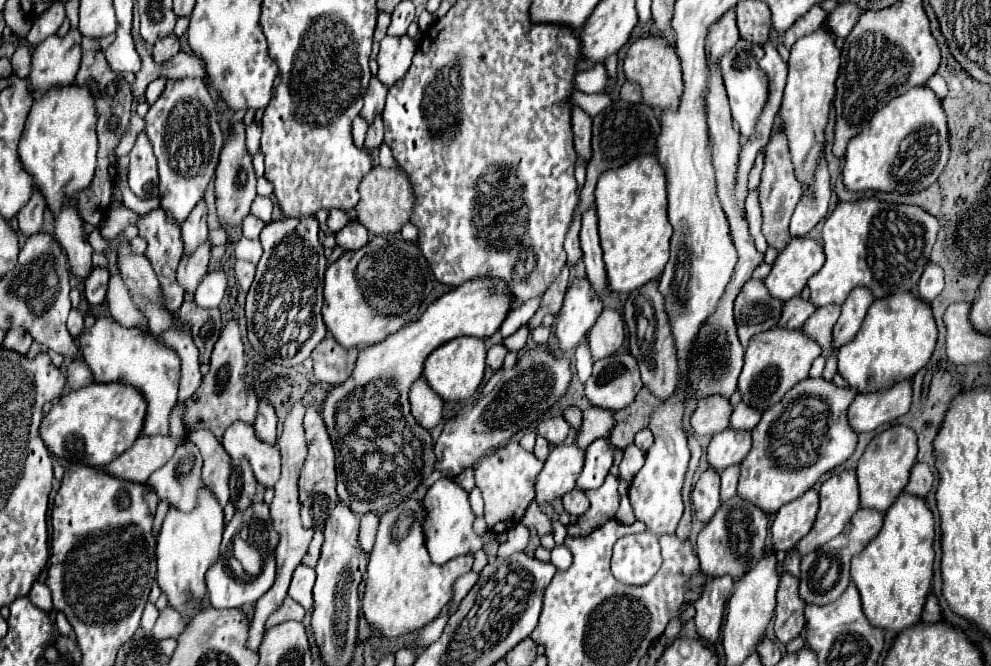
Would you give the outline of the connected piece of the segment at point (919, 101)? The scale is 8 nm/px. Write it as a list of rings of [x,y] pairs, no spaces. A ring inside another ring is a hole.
[[[917,86],[877,110],[869,120],[869,128],[851,138],[845,152],[843,182],[853,192],[897,190],[901,194],[913,194],[937,182],[947,158],[949,130],[941,100],[931,88]]]

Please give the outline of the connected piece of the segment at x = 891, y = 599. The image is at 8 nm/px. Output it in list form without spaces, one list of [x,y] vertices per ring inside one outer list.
[[[899,494],[885,512],[881,536],[851,560],[851,578],[859,590],[865,618],[871,626],[901,632],[921,620],[923,604],[933,580],[933,514],[923,498]]]

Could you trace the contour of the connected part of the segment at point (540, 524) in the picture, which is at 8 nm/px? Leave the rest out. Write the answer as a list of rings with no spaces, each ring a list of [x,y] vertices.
[[[533,501],[529,505],[520,523],[523,526],[527,526],[527,528],[535,528],[539,536],[545,536],[545,534],[551,532],[549,517],[541,512],[536,501]]]

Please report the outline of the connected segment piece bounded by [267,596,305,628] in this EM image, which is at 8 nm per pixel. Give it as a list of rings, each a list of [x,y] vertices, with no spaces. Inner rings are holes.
[[[285,596],[283,604],[269,616],[269,620],[267,620],[267,628],[277,626],[277,624],[287,622],[287,620],[303,620],[303,616],[305,616],[305,610],[303,610],[293,598]]]

